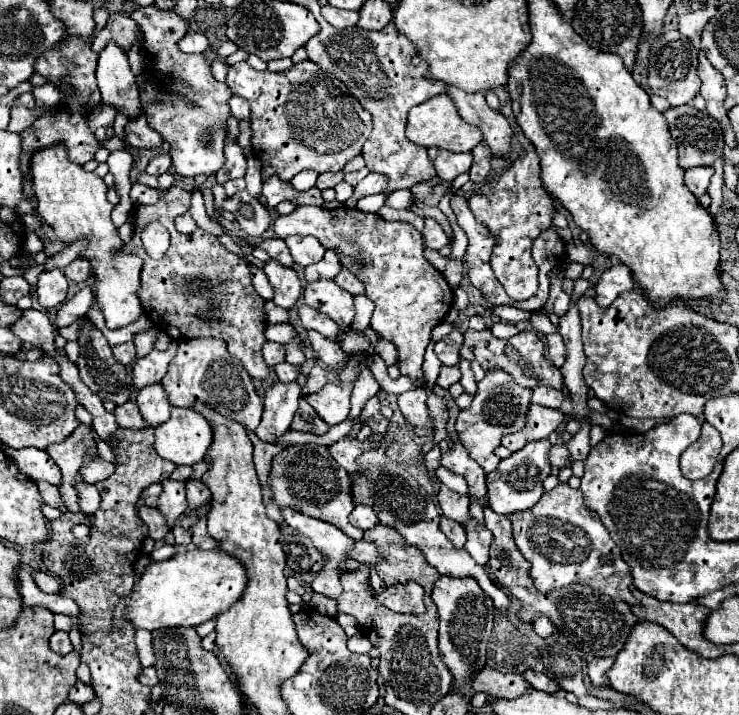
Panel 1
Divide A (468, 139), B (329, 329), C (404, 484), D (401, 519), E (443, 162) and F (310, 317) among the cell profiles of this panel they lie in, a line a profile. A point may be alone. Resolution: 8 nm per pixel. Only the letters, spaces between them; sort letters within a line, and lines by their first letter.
A
B F
C D
E

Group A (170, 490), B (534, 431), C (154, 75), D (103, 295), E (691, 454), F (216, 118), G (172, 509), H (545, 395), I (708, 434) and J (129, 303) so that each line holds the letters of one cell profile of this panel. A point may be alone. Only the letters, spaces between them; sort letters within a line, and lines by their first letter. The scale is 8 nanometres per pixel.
A G
B
C F
D J
E I
H

